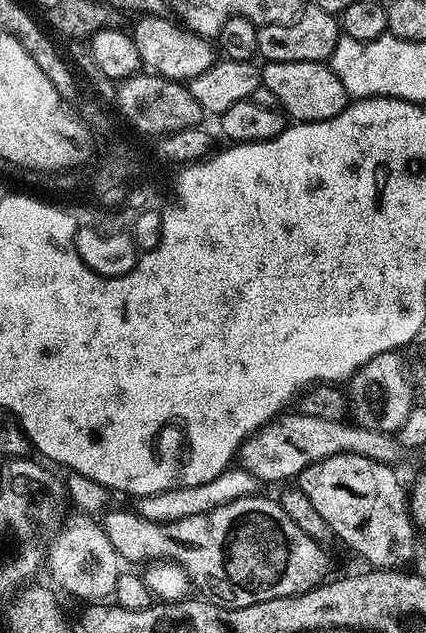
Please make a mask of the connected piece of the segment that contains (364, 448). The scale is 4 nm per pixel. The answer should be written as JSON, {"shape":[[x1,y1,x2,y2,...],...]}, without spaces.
{"shape":[[297,413,286,414,279,414,277,417,270,419,269,422,258,427,249,438,243,440,240,448,241,470,247,471,263,484,278,483,281,479,288,479,284,481,293,480,301,475,302,470,308,465,319,463,321,459,326,459,329,455,366,455,372,461,389,463,391,465,397,464,397,459,404,455,404,448,398,444,397,438,385,431,369,431,367,427,355,425,353,422,350,422,351,424,342,422,337,419,308,417,307,415,299,415]]}

